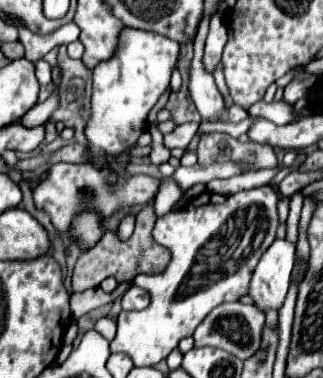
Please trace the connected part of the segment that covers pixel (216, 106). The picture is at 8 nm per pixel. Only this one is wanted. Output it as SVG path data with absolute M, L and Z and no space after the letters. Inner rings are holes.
M203 16L193 43L194 55L191 61L189 93L197 105L197 111L203 121L225 121L227 119L225 101L213 81L213 75L207 75L207 71L203 71L203 63L201 63L210 19L211 16Z

